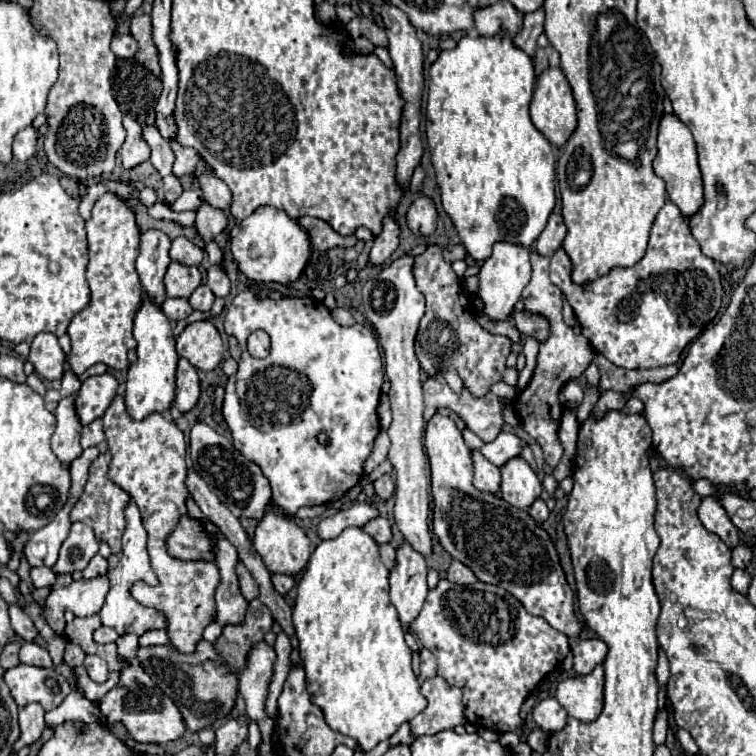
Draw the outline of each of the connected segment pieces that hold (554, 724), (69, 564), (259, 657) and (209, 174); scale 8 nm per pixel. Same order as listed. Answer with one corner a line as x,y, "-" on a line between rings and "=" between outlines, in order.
546,697
534,707
532,717
542,731
556,733
556,731
562,731
562,727
566,725
568,713
554,697
=
72,523
70,535
62,543
60,557
52,567
52,571
58,575
82,571
96,553
98,553
98,539
94,535
94,529
86,523
=
264,641
258,643
250,651
246,671
242,673
242,679
238,685
238,691
246,701
246,713
252,721
256,721
260,725
264,743
272,743
274,735
276,735
276,721
272,721
264,715
264,699
268,695
274,659
276,659
274,647
266,645
=
204,159
198,163
198,181
200,181
200,189
204,193
204,201
208,205
218,207
218,209
230,207
232,193
230,193
228,185
214,175
212,167

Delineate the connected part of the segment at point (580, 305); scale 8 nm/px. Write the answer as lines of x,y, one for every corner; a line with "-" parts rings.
666,203
658,211
650,231
646,255
636,265
614,267
610,269
610,273
584,285
572,281
572,269
574,269
572,259
560,247
552,255
552,263
550,263
552,283
566,295
582,327
582,335
590,341
592,349
622,369
650,369
650,367
676,363
680,359
682,349
692,339
696,339
702,327
708,325
718,315
722,303
722,285
716,263
700,251
698,241
694,241
690,233
690,225
682,217
682,213
678,213
678,207
674,203

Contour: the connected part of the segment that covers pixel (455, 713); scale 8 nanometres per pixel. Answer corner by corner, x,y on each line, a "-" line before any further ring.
434,677
420,685
420,693
426,697
428,705
410,721
412,737
436,735
456,725
466,725
462,691
458,687
448,685
442,677

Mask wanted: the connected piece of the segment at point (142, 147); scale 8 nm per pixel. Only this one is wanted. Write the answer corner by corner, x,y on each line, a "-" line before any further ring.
126,115
124,125
126,125
126,141
120,149
120,159
122,159
124,169
130,171
136,165
150,159
150,147
142,137
142,121
132,119
130,115

